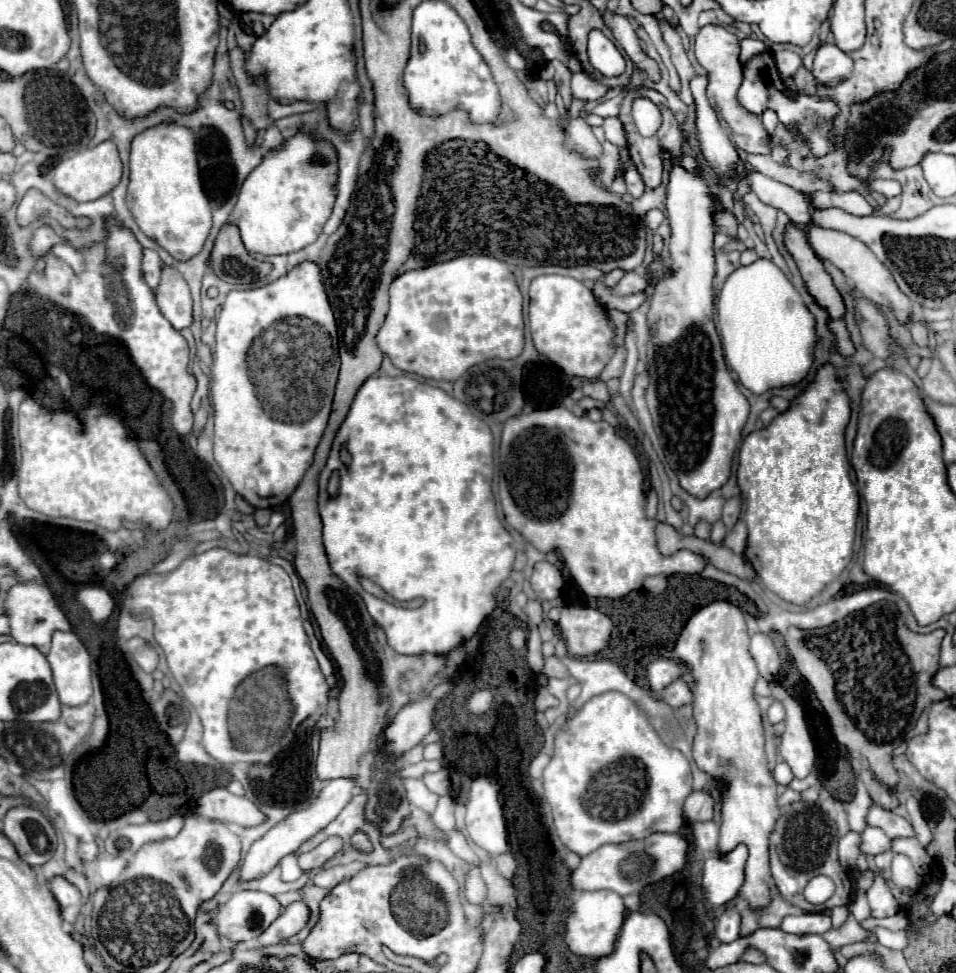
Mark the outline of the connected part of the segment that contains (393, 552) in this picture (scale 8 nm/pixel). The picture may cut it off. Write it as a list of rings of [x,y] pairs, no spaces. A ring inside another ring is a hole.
[[[370,376],[362,384],[360,392],[356,394],[356,400],[354,400],[352,408],[350,408],[344,424],[340,426],[340,430],[336,434],[336,440],[334,440],[328,464],[322,470],[322,474],[320,474],[320,498],[318,498],[318,504],[320,504],[322,524],[324,524],[322,534],[324,534],[326,554],[328,554],[332,572],[346,586],[350,586],[352,590],[356,590],[364,598],[370,616],[384,628],[384,632],[388,636],[388,644],[396,652],[400,652],[400,654],[414,656],[414,654],[430,652],[430,654],[442,656],[442,654],[450,652],[450,648],[456,648],[464,640],[470,640],[476,634],[478,626],[484,622],[484,618],[488,618],[490,612],[496,608],[494,592],[500,586],[500,582],[504,582],[510,576],[510,572],[512,572],[512,564],[514,564],[514,556],[516,556],[516,546],[514,546],[512,536],[502,526],[502,522],[498,520],[498,514],[496,514],[496,504],[494,504],[494,494],[492,494],[492,450],[494,450],[492,446],[494,446],[494,438],[492,438],[492,432],[490,432],[490,426],[482,418],[474,416],[464,402],[456,400],[454,396],[446,394],[440,388],[428,386],[428,384],[418,382],[418,380],[410,378],[410,376],[396,376],[396,378],[390,378],[390,376]],[[344,444],[348,446],[348,450],[352,454],[352,462],[350,464],[344,464],[340,460],[340,448]],[[334,470],[340,472],[340,490],[338,490],[336,496],[330,496],[326,486],[328,486],[330,472],[334,472]],[[360,578],[372,580],[376,586],[380,586],[386,594],[394,596],[396,600],[424,598],[426,604],[422,604],[420,608],[412,608],[412,610],[410,608],[398,608],[394,604],[388,604],[388,602],[384,602],[384,600],[368,594],[362,588]]]

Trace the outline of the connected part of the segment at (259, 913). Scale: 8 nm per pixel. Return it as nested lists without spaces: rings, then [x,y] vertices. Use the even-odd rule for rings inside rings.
[[[240,890],[232,894],[224,906],[216,908],[212,924],[220,936],[234,942],[250,942],[260,936],[280,912],[282,904],[274,896],[256,890]]]

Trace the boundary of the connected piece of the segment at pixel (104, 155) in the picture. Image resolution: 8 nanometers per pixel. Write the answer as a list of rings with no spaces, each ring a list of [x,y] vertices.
[[[106,140],[94,148],[88,148],[76,156],[70,156],[70,158],[64,158],[60,160],[54,170],[54,186],[58,190],[58,194],[62,196],[68,196],[76,202],[88,202],[88,200],[98,200],[106,194],[110,194],[118,184],[120,184],[120,178],[122,178],[122,162],[120,162],[120,156],[118,156],[118,150],[116,150],[116,144]]]

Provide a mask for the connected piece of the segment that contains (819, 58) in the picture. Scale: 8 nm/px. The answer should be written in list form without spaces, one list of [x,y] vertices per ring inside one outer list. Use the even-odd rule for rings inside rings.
[[[822,44],[816,52],[812,72],[818,80],[818,84],[834,86],[842,78],[848,78],[852,74],[854,60],[848,52],[840,50],[836,44]]]

